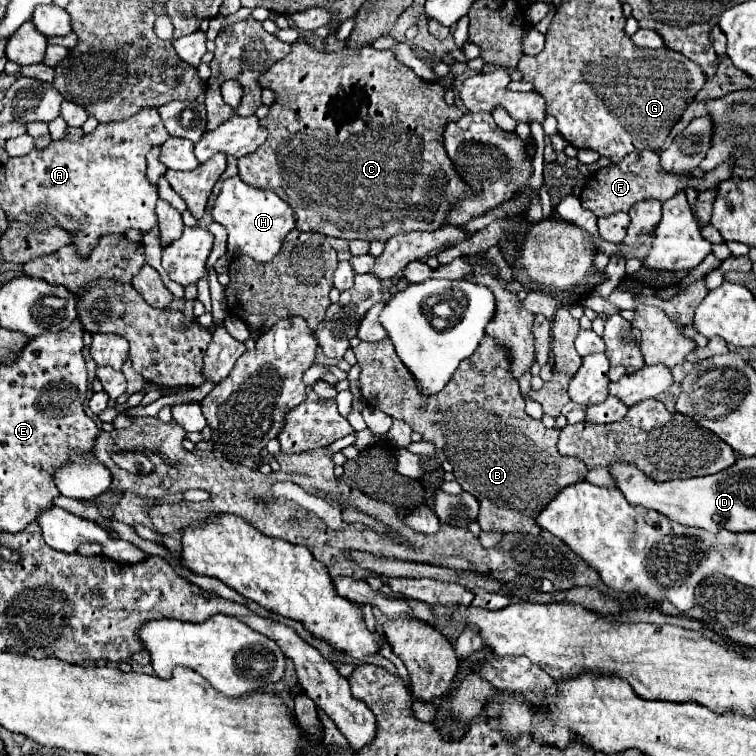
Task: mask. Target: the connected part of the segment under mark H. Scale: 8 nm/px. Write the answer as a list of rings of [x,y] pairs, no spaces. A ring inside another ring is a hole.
[[[238,176],[224,180],[220,194],[212,208],[212,220],[222,224],[228,232],[228,254],[246,254],[258,262],[268,262],[280,252],[284,236],[294,230],[292,208],[274,192],[252,188],[238,180]]]

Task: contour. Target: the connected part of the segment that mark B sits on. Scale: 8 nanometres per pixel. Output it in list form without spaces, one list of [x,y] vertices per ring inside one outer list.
[[[484,336],[480,348],[476,348],[476,352],[460,364],[452,380],[436,396],[420,396],[410,372],[396,356],[394,346],[388,338],[380,342],[360,342],[356,346],[356,358],[362,366],[360,382],[366,402],[380,402],[380,410],[384,410],[388,416],[408,422],[412,430],[422,434],[422,440],[444,450],[446,460],[454,466],[456,482],[462,486],[462,490],[474,494],[480,504],[478,524],[482,530],[540,534],[542,530],[534,522],[538,512],[564,486],[576,484],[586,478],[588,468],[584,462],[558,454],[558,430],[546,428],[542,422],[530,418],[524,412],[524,400],[520,396],[518,382],[510,372],[512,360],[508,352],[504,352],[504,348],[500,348],[500,344],[496,344],[490,336]]]

